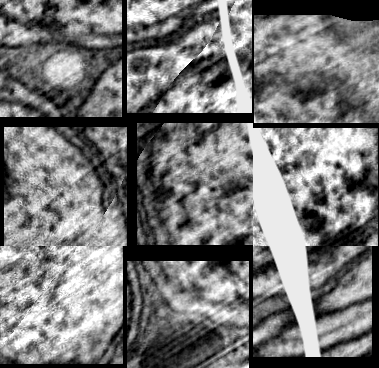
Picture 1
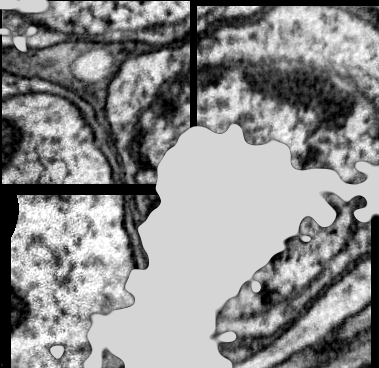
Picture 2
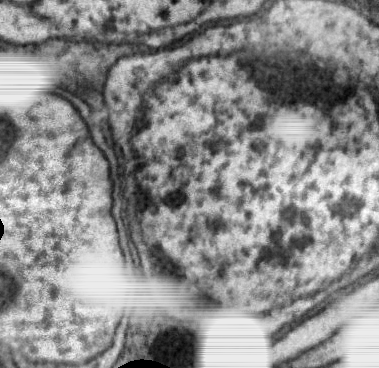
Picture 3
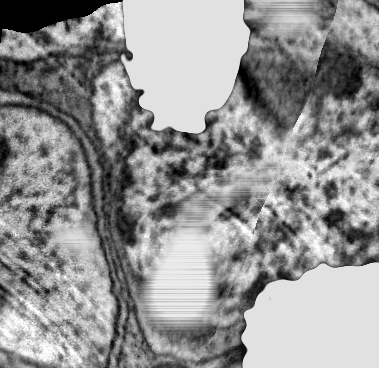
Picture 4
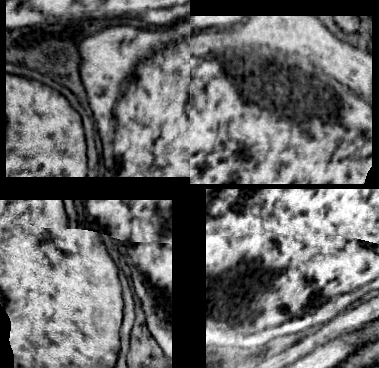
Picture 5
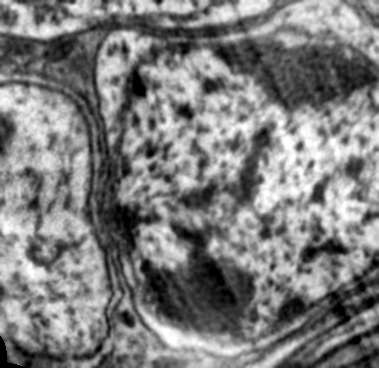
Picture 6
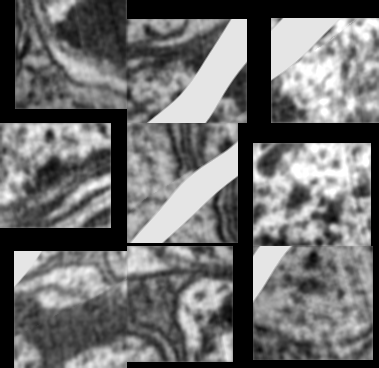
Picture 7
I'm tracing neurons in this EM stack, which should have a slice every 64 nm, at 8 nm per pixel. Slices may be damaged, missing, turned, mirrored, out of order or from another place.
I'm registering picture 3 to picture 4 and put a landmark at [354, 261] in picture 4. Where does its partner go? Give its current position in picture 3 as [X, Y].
[350, 281]

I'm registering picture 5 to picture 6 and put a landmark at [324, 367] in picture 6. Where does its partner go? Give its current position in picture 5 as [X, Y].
[359, 358]

